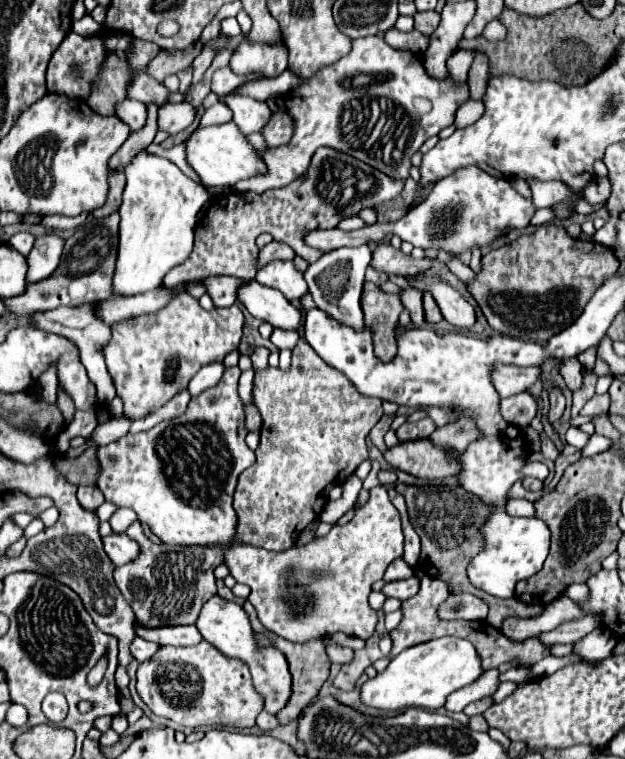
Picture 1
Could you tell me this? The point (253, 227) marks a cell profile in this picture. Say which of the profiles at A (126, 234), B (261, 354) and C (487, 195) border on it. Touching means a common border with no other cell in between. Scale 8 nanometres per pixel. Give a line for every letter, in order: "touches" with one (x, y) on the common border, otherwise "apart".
A: touches (189, 254)
B: apart
C: touches (312, 231)

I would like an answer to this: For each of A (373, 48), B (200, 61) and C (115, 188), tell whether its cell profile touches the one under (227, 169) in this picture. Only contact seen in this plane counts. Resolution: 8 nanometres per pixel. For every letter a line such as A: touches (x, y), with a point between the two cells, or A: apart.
A: touches (257, 174)
B: apart
C: apart

